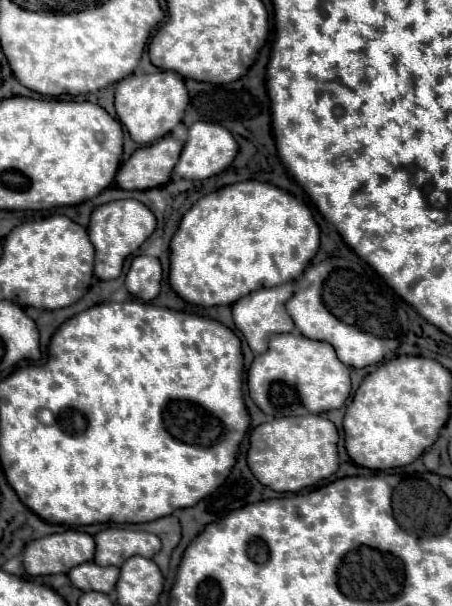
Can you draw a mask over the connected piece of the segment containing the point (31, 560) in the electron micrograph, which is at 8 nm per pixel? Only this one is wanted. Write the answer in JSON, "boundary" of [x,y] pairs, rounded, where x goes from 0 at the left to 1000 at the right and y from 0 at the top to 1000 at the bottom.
{"boundary":[[[144,875],[139,881],[113,881],[64,894],[51,911],[51,931],[69,950],[135,947],[170,931],[206,924],[206,911],[206,884],[175,875]]]}

